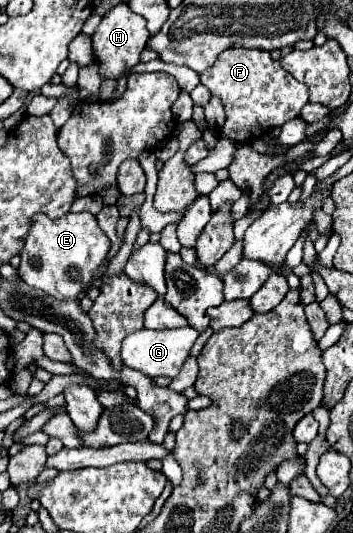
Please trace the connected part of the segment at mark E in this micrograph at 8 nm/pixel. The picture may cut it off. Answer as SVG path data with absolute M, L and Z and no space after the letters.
M67 213L59 219L35 215L31 231L21 251L19 277L33 289L59 301L75 301L79 293L91 283L93 273L105 265L111 241L97 225L91 213Z

